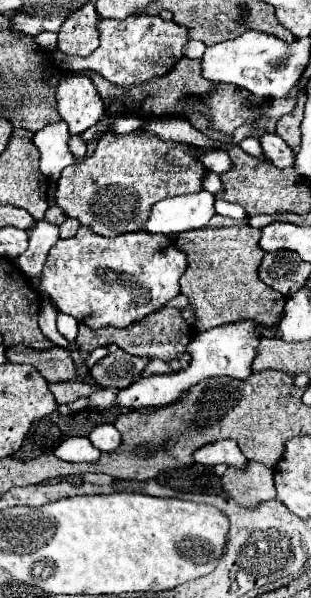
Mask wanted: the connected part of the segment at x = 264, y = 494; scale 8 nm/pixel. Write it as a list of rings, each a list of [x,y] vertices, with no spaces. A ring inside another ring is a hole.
[[[249,461],[249,467],[245,471],[229,467],[221,477],[221,483],[225,493],[229,493],[237,505],[247,509],[255,509],[259,503],[275,499],[273,471],[261,463]]]

